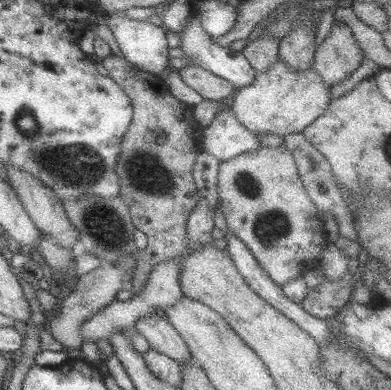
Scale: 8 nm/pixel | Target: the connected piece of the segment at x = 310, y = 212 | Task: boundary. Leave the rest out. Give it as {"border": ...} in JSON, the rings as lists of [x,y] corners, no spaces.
{"border":[[[260,146],[258,150],[250,150],[222,161],[219,166],[217,188],[229,230],[246,244],[256,261],[276,284],[283,287],[291,280],[303,278],[308,270],[320,268],[322,247],[329,241],[322,224],[323,213],[319,212],[304,190],[296,161],[287,147]]]}

